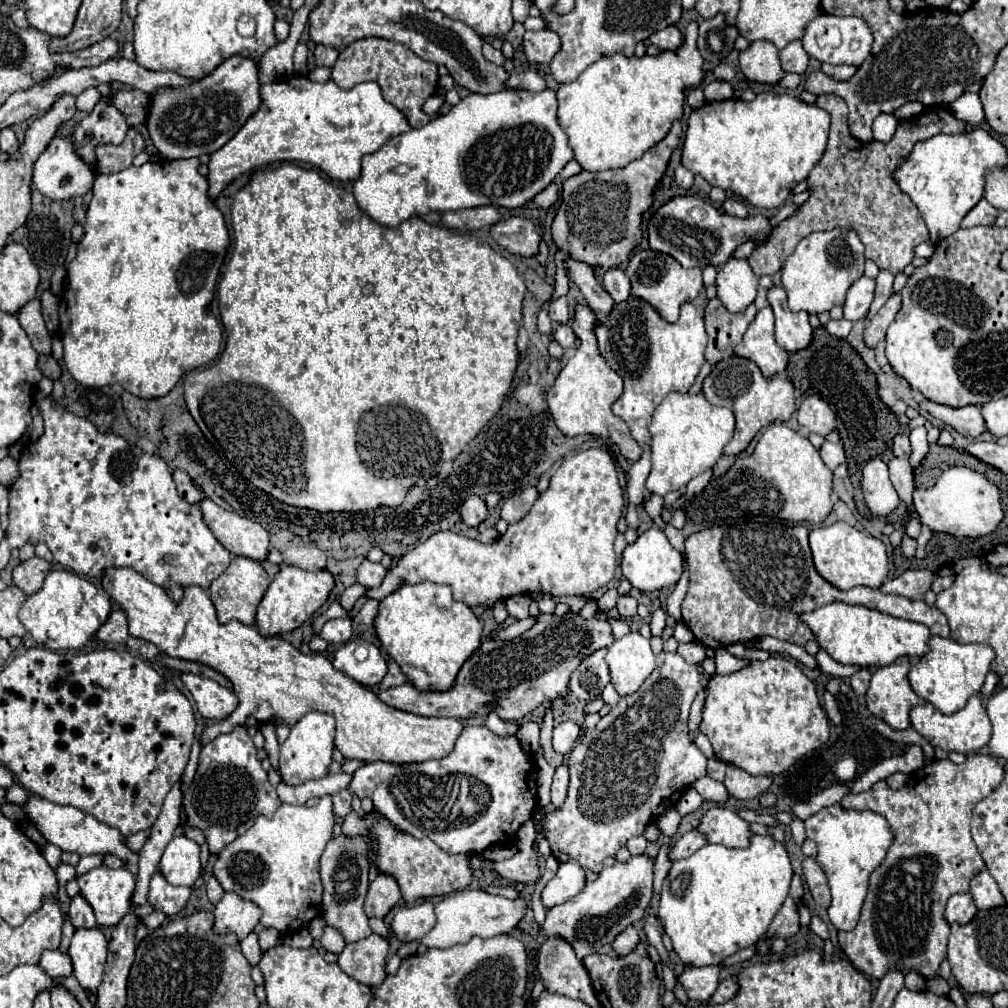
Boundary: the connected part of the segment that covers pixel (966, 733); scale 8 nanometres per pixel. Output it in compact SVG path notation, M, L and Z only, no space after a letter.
M973 695L969 699L969 703L961 711L957 711L953 715L943 715L931 703L917 705L915 709L911 709L911 723L913 723L913 729L919 735L923 735L933 747L941 747L945 751L957 751L957 753L963 753L963 755L979 751L991 739L991 721L989 721L987 709L981 703L979 695Z

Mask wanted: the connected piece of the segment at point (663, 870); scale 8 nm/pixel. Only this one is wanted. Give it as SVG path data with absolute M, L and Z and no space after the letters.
M661 847L657 859L655 859L655 875L653 875L653 893L659 895L661 893L661 883L667 877L669 869L671 869L671 861L667 859L667 851L669 847Z

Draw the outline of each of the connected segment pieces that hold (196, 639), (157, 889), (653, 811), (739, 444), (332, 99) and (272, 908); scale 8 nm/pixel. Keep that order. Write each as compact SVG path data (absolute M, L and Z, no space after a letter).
M107 567L101 585L125 611L129 633L133 637L151 641L169 657L203 663L231 679L233 691L239 697L239 707L227 719L209 725L199 737L201 745L207 745L221 733L245 725L249 715L257 721L275 717L293 725L309 711L325 711L333 713L337 719L335 747L345 759L363 759L367 763L375 759L387 759L389 763L419 763L447 755L463 731L463 725L457 719L419 717L387 707L371 689L347 679L347 675L337 671L323 655L305 655L291 643L279 637L263 637L257 627L239 621L219 623L209 593L199 585L185 587L179 603L167 595L165 587L155 585L131 567Z
M155 869L147 895L147 903L155 911L163 911L165 915L177 915L179 911L185 909L189 897L191 887L175 887L159 873L159 869Z
M663 651L657 655L657 667L651 677L645 679L643 687L623 697L609 715L599 719L595 729L583 733L583 739L575 743L567 759L571 771L567 799L561 807L549 811L545 821L547 839L557 861L575 859L585 869L601 871L607 857L613 857L631 837L641 835L653 819L673 809L675 805L671 803L679 801L685 789L705 775L707 757L689 739L687 717L697 691L705 689L707 681L697 665L687 663L679 653Z
M731 355L727 359L721 359L713 365L713 371L703 379L703 395L709 403L721 405L733 411L735 415L735 435L725 445L725 455L737 455L741 453L751 439L759 433L761 427L771 425L773 421L787 421L791 413L795 411L795 387L793 383L783 375L773 375L771 379L765 379L761 369L743 357Z
M291 77L287 81L273 81L261 85L261 107L247 119L247 123L237 131L237 135L225 143L219 151L211 153L209 161L209 195L215 199L235 177L279 161L305 161L323 169L331 179L353 181L361 175L361 157L365 153L375 153L391 137L409 131L409 121L395 105L383 99L381 87L375 81L357 83L353 89L345 91L337 87L331 79L325 83L313 83L307 77Z
M323 795L315 807L281 805L271 819L259 817L245 835L229 843L217 857L213 875L225 891L251 899L263 911L261 923L281 933L303 929L321 915L319 859L333 835L333 801Z

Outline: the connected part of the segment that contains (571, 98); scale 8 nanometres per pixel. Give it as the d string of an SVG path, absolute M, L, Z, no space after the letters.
M697 21L687 25L687 35L683 47L679 51L663 51L657 57L645 55L641 59L611 55L603 57L597 63L589 65L573 83L561 85L557 89L559 99L559 125L569 139L569 147L575 153L575 159L587 171L603 171L603 169L619 169L639 159L643 151L651 149L663 135L667 135L671 123L681 119L683 115L683 91L687 87L695 87L703 81L703 57L697 51Z

